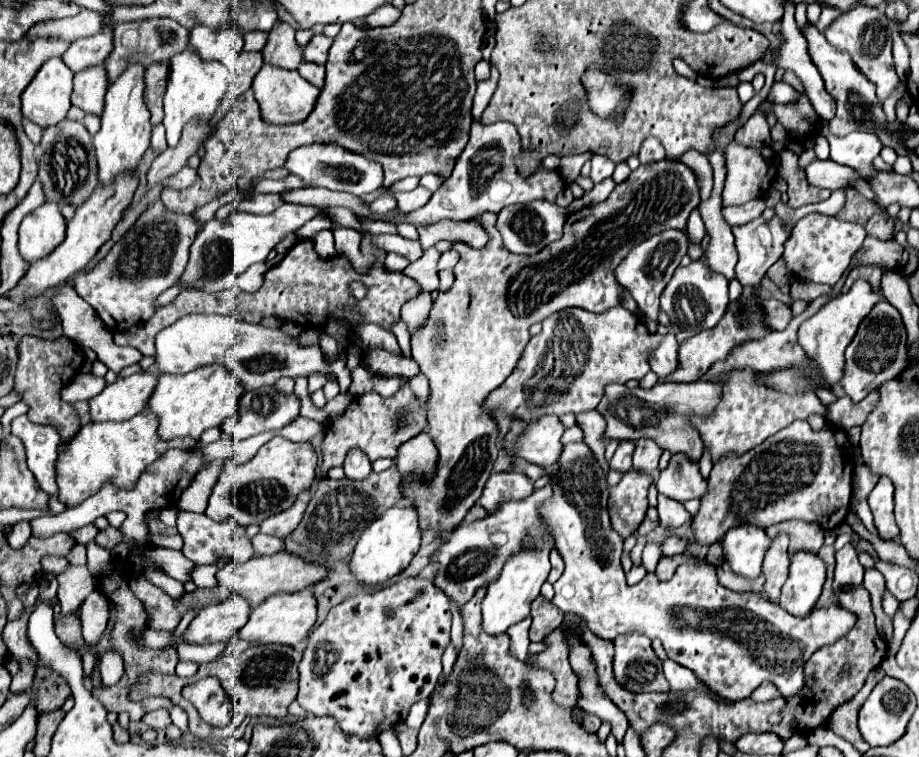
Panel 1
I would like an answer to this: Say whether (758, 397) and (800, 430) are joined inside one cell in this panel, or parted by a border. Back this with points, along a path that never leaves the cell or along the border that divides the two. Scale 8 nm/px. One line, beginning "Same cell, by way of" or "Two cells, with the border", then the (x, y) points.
Two cells, with the border (713, 463), (716, 463), (723, 455), (729, 453), (743, 454), (759, 446), (766, 438), (773, 436), (776, 432), (789, 426), (796, 420), (808, 421)

